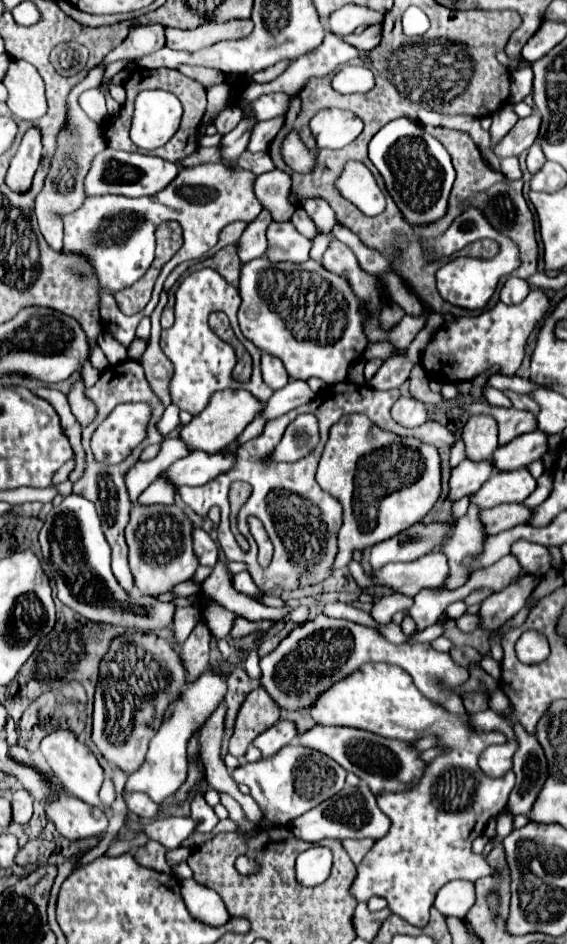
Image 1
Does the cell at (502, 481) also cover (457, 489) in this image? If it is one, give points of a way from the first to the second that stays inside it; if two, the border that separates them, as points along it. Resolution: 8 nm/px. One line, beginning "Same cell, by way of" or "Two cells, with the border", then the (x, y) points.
Two cells, with the border (473, 494), (477, 493), (482, 488), (482, 485), (484, 485), (484, 483), (488, 481), (488, 479), (496, 471)

